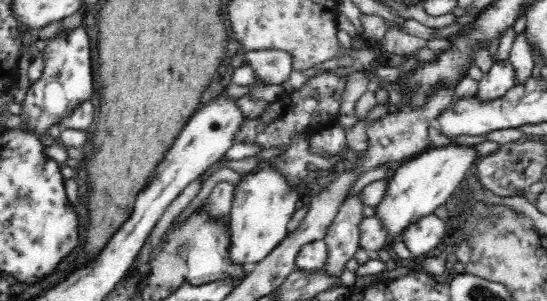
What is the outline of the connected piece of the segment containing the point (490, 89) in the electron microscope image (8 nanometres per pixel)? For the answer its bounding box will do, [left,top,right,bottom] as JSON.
[476,60,516,103]

